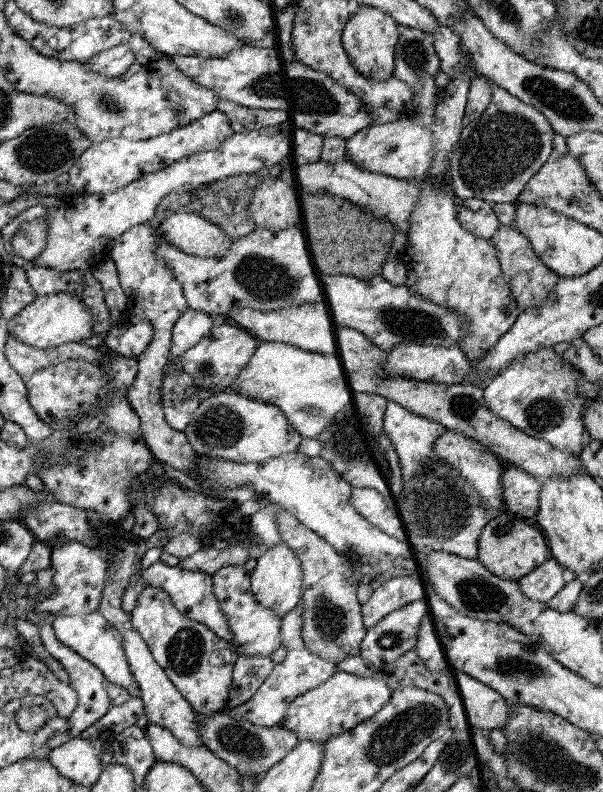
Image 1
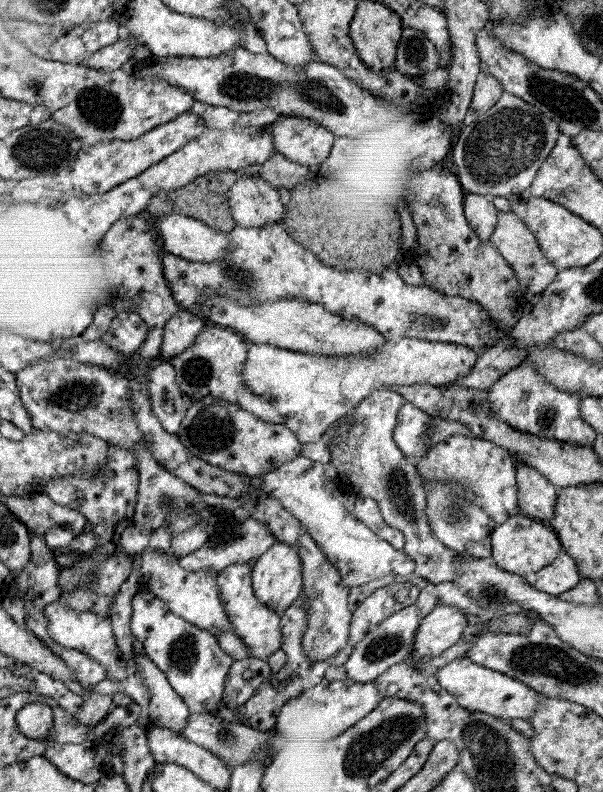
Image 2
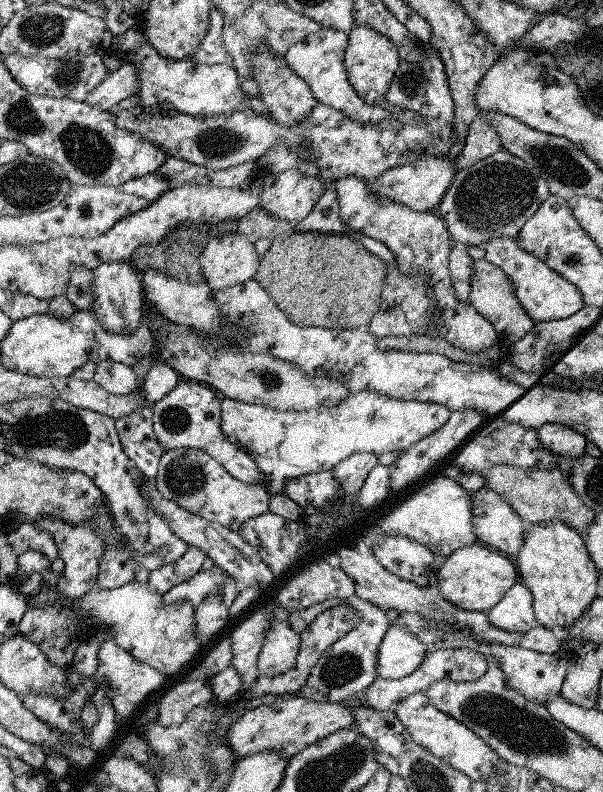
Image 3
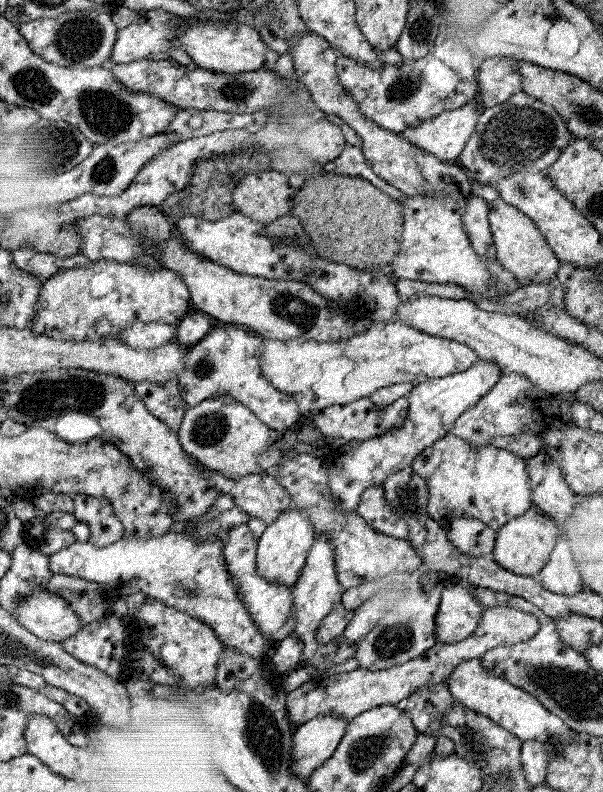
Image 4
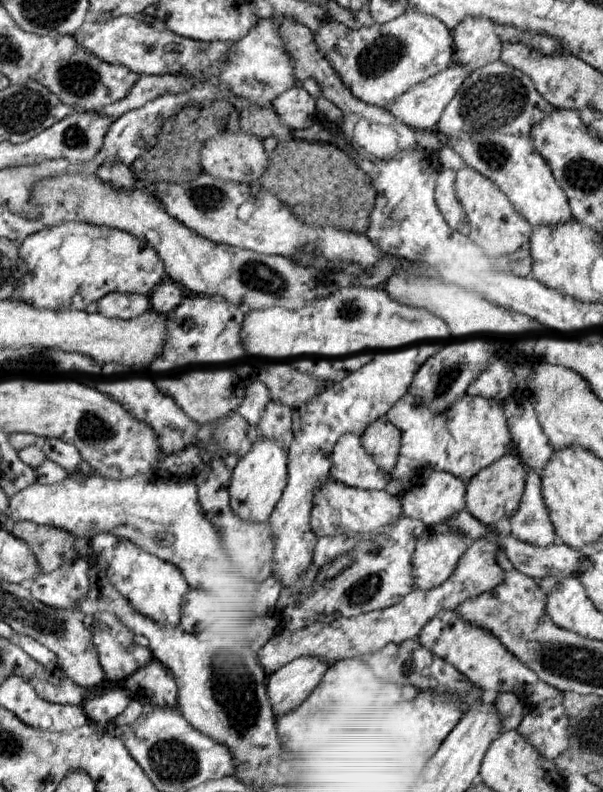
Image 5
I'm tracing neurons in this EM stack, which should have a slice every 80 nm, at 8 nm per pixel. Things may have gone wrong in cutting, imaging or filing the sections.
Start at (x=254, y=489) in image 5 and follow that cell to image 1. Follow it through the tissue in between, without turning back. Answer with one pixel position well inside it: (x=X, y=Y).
(x=277, y=580)

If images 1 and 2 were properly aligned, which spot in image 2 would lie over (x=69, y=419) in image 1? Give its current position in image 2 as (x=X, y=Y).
(x=63, y=420)

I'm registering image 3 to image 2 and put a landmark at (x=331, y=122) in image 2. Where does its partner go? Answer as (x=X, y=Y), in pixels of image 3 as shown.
(x=317, y=171)

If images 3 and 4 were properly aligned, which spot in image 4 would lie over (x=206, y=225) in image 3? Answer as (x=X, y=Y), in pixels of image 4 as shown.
(x=239, y=166)

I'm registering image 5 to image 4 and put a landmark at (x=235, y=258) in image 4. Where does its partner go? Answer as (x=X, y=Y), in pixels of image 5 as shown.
(x=206, y=226)

